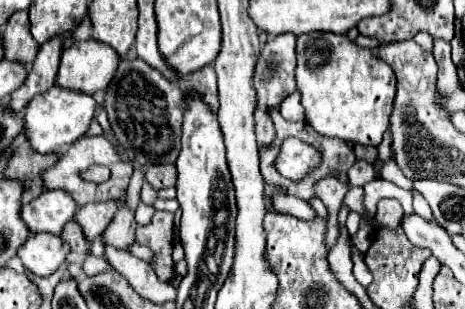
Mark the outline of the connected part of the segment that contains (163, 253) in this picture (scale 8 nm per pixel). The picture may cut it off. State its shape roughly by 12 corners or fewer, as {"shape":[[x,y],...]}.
{"shape":[[156,211],[136,229],[136,241],[154,255],[160,281],[174,277],[174,215]]}

